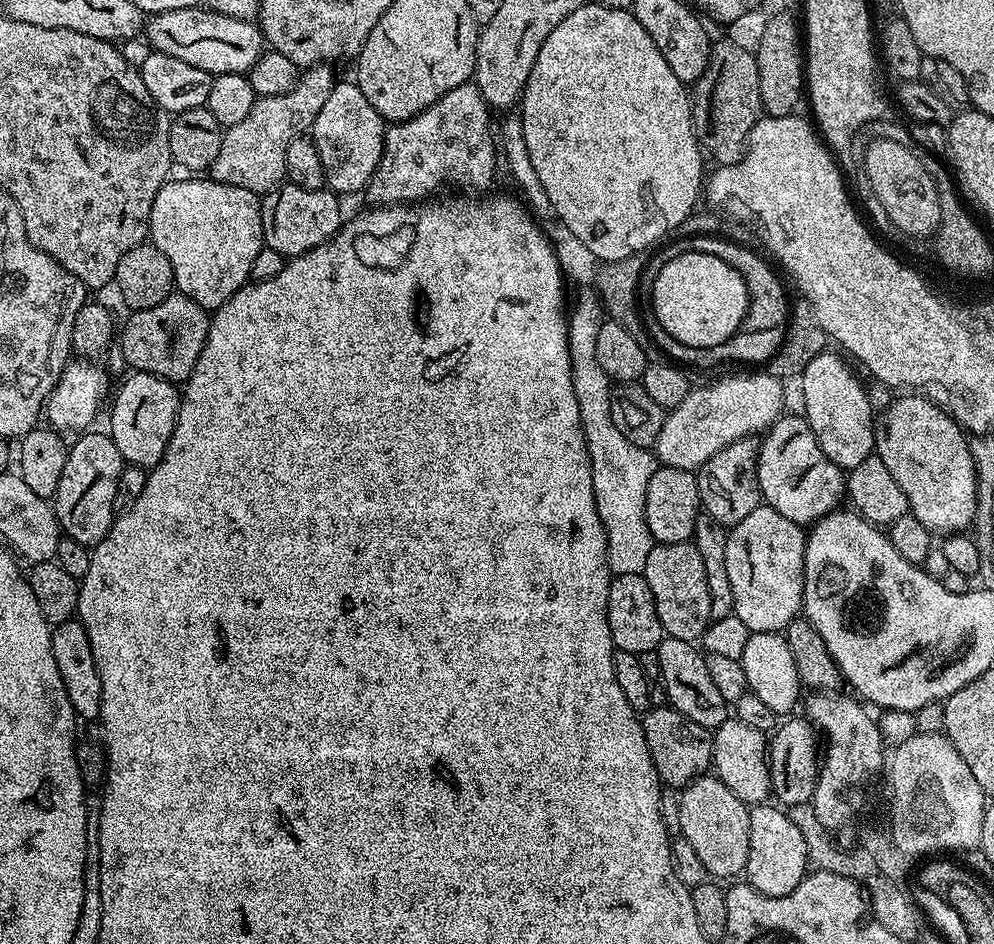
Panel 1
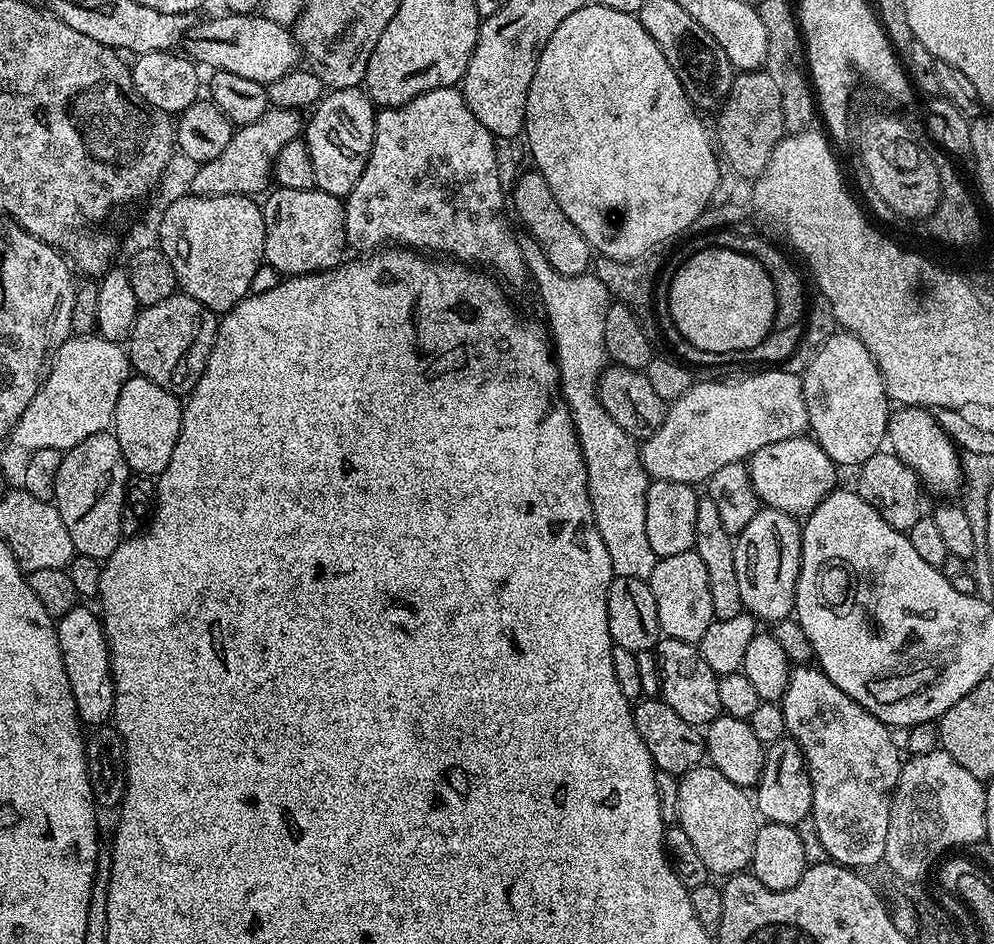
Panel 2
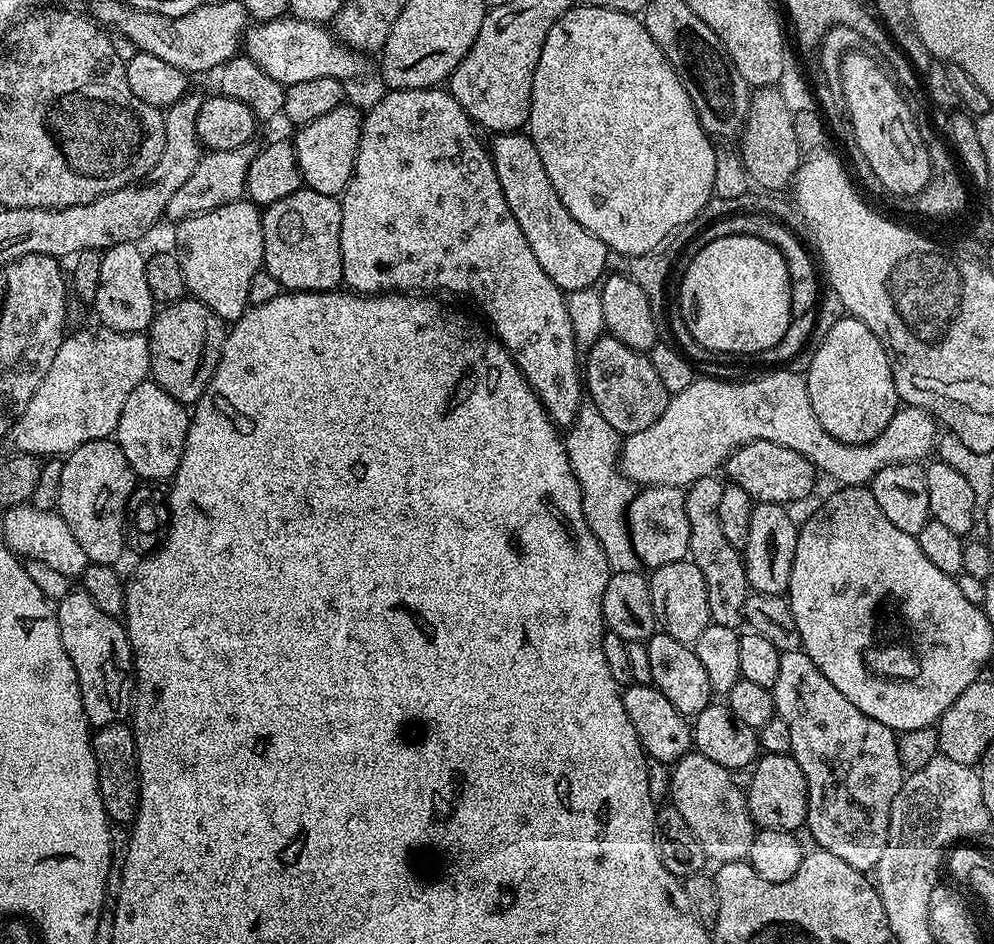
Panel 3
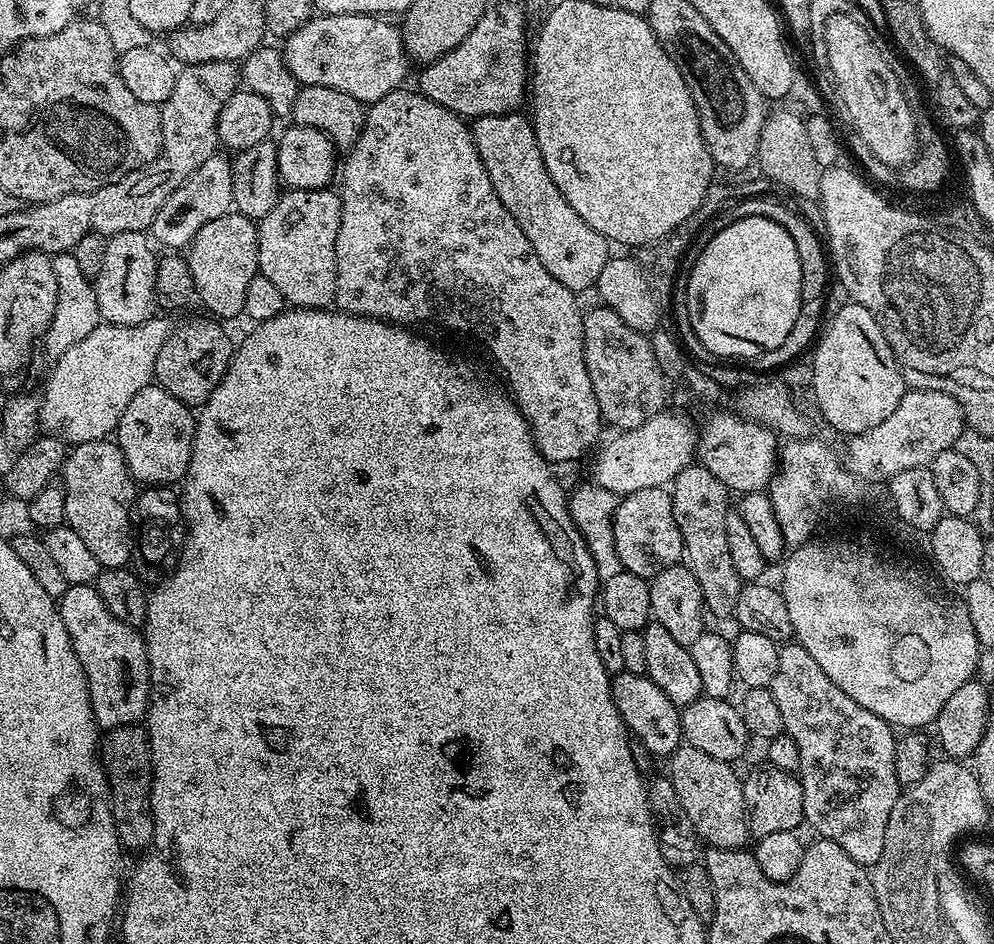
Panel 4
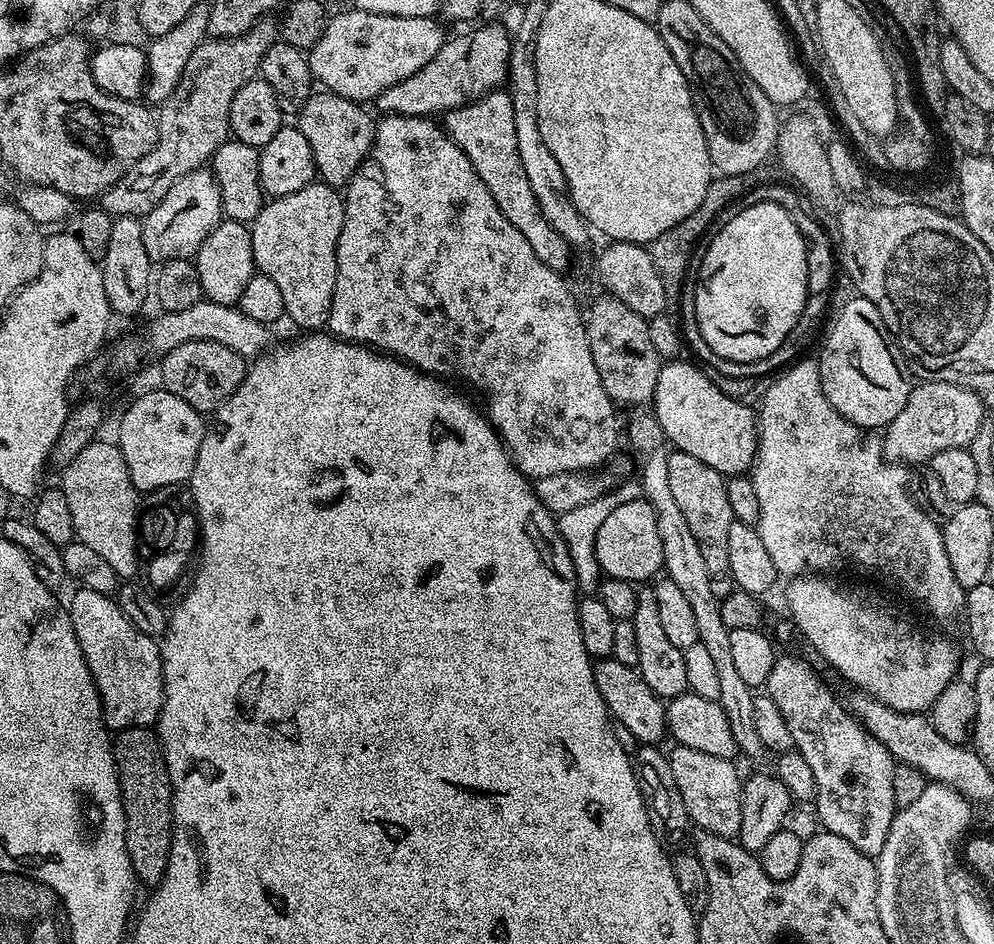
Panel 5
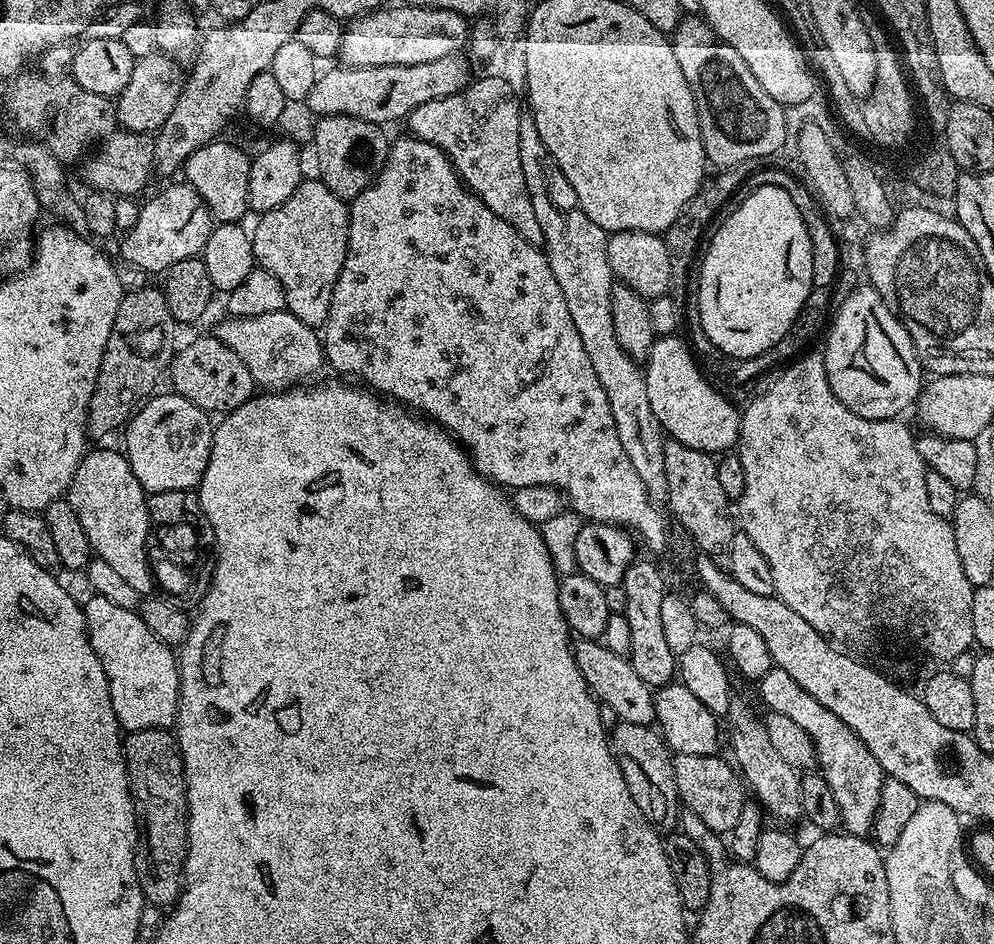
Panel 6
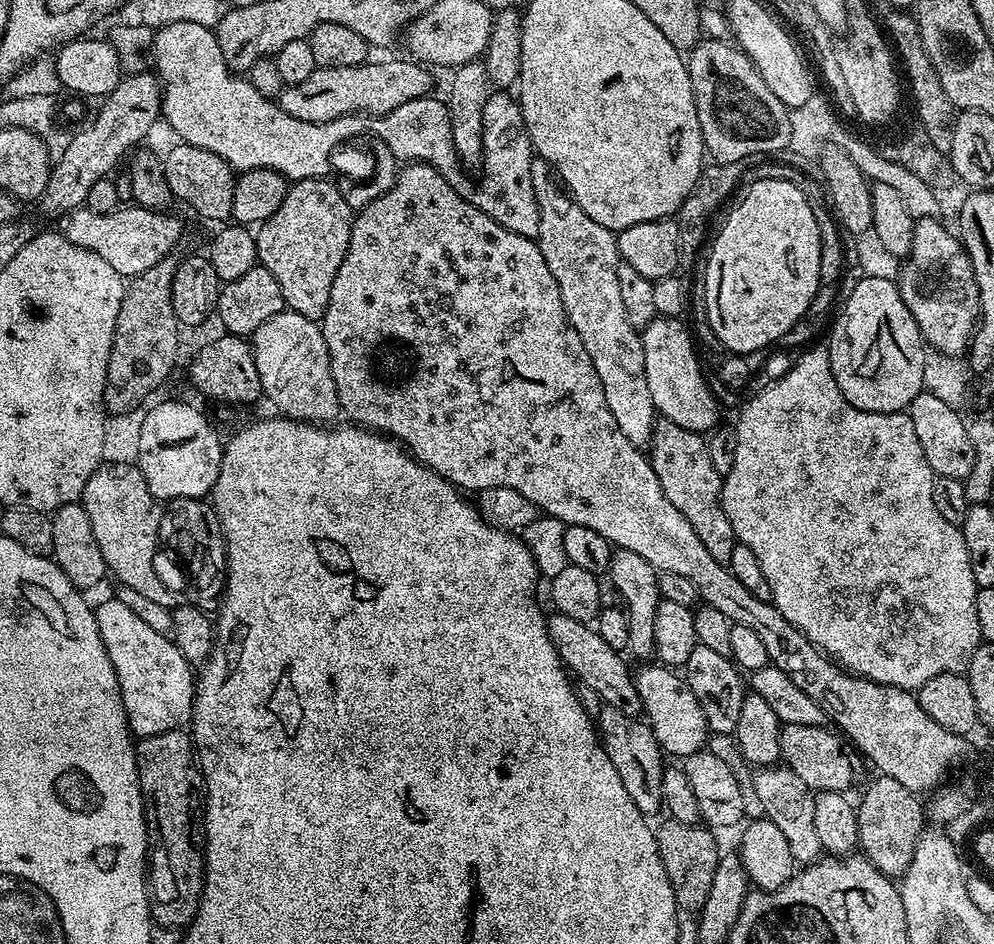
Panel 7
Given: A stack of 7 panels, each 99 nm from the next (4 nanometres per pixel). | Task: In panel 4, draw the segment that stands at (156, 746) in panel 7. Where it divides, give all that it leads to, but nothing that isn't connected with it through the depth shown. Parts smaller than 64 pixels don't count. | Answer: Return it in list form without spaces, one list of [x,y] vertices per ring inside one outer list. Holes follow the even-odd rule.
[[[127,724],[107,729],[98,749],[104,775],[108,777],[108,795],[112,802],[112,817],[116,834],[125,849],[147,849],[156,833],[156,818],[150,806],[152,793],[152,755],[148,745],[147,727]]]

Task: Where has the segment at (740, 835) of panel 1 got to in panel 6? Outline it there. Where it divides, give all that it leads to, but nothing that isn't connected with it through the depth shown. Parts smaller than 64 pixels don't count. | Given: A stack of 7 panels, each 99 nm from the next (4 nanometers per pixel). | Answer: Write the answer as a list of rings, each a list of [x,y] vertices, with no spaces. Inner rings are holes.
[[[682,754],[673,757],[672,765],[674,766],[675,784],[679,788],[680,799],[683,805],[694,810],[698,814],[698,818],[709,826],[710,830],[714,830],[721,836],[731,833],[738,817],[741,814],[741,808],[746,802],[746,796],[743,796],[744,791],[741,779],[733,765],[727,760],[721,759],[719,755],[696,755]]]

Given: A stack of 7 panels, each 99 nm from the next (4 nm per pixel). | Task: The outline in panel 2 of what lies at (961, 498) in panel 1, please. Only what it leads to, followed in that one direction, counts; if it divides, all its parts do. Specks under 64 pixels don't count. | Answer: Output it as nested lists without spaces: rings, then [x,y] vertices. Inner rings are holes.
[[[897,407],[888,418],[886,440],[890,451],[912,467],[925,489],[937,488],[940,492],[955,493],[961,487],[960,452],[957,445],[926,409]]]

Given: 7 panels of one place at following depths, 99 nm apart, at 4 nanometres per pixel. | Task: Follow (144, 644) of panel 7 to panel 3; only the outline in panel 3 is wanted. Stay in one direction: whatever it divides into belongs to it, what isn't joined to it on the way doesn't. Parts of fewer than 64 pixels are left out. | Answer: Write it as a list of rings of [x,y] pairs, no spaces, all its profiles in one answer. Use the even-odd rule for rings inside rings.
[[[70,590],[66,598],[58,601],[55,609],[62,646],[66,646],[66,654],[74,666],[89,725],[98,729],[127,721],[134,684],[130,679],[133,671],[132,647],[123,623],[117,617],[106,614],[106,610],[98,610],[94,598],[83,590]]]

